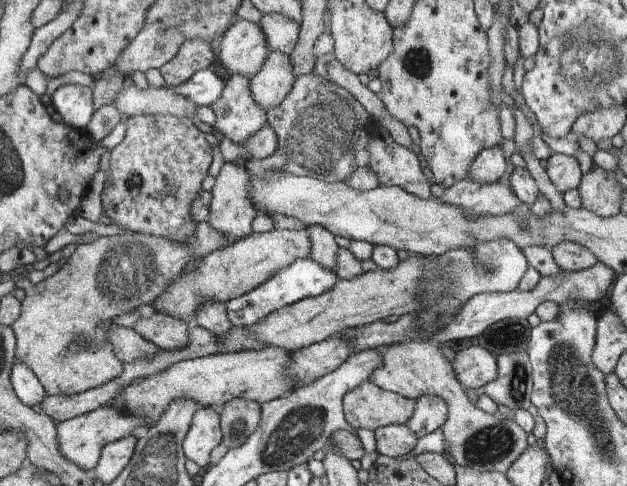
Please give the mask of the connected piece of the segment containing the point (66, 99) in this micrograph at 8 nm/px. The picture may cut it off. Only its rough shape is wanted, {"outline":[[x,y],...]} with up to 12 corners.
{"outline":[[61,85],[51,99],[63,122],[83,130],[94,114],[92,87]]}

